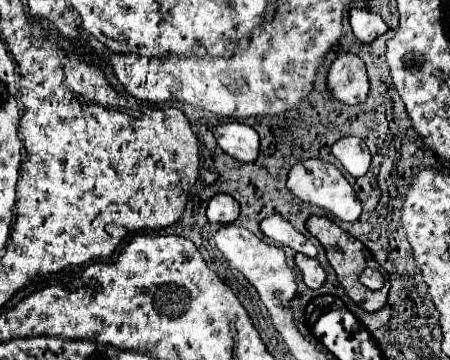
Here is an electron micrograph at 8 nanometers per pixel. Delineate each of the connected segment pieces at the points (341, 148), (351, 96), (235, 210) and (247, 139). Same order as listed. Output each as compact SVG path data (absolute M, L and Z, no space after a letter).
M343 137L333 145L333 155L339 159L339 163L353 175L363 177L369 169L371 155L363 139L359 137Z
M353 53L339 55L333 61L327 73L327 83L329 83L333 97L347 105L363 103L369 93L365 63Z
M217 193L207 207L207 219L209 223L219 223L219 225L227 225L233 223L239 217L239 203L225 195L225 193Z
M225 123L215 127L215 139L219 147L241 163L255 163L259 157L259 135L253 127L243 123Z

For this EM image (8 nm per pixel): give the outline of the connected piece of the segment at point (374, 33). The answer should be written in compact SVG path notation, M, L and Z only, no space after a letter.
M351 9L349 13L349 21L353 27L353 33L359 41L363 43L371 43L377 37L381 37L383 33L387 33L387 25L381 19L381 15L377 13L369 13L369 11L361 11L361 9Z

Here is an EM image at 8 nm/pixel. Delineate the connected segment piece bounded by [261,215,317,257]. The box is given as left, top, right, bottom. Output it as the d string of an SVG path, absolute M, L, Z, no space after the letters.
M271 215L267 219L261 221L261 231L265 237L269 237L273 243L277 245L285 245L291 247L297 253L303 253L307 257L315 257L317 249L315 245L305 239L287 219L283 219L281 215Z

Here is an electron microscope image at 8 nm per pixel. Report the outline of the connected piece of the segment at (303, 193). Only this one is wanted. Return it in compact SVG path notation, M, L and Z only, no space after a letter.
M307 159L303 163L297 163L287 177L287 189L301 201L317 205L321 209L331 211L337 219L341 221L355 221L361 215L361 201L357 199L353 187L347 183L347 179L343 177L343 173L331 165L325 163L321 159Z

